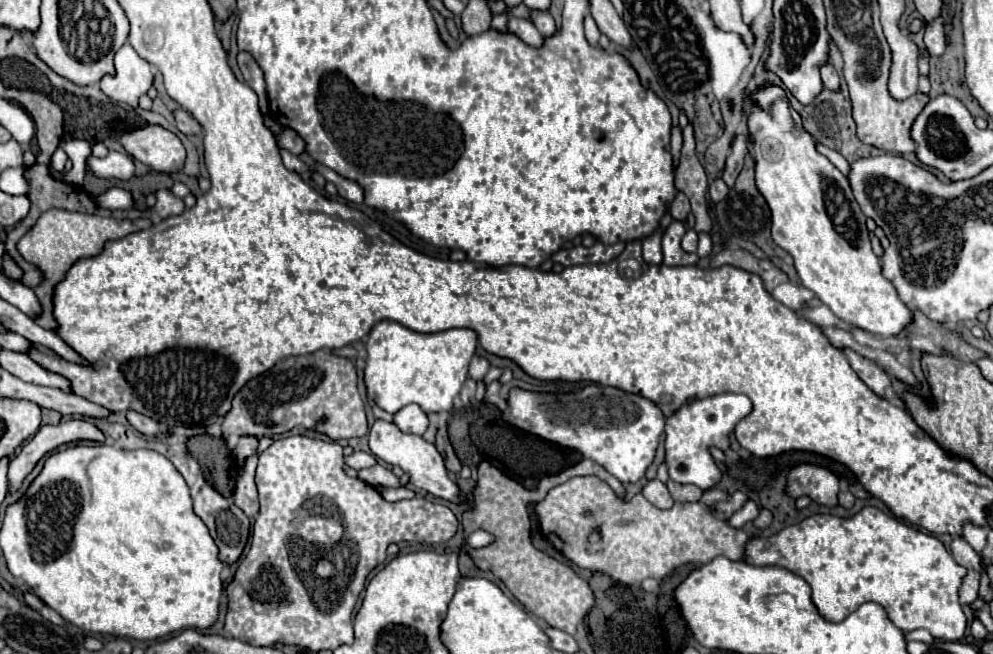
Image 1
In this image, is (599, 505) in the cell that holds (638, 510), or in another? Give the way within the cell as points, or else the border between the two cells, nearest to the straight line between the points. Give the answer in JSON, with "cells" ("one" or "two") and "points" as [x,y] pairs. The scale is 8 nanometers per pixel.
{"cells":"one","points":[[619,507]]}

